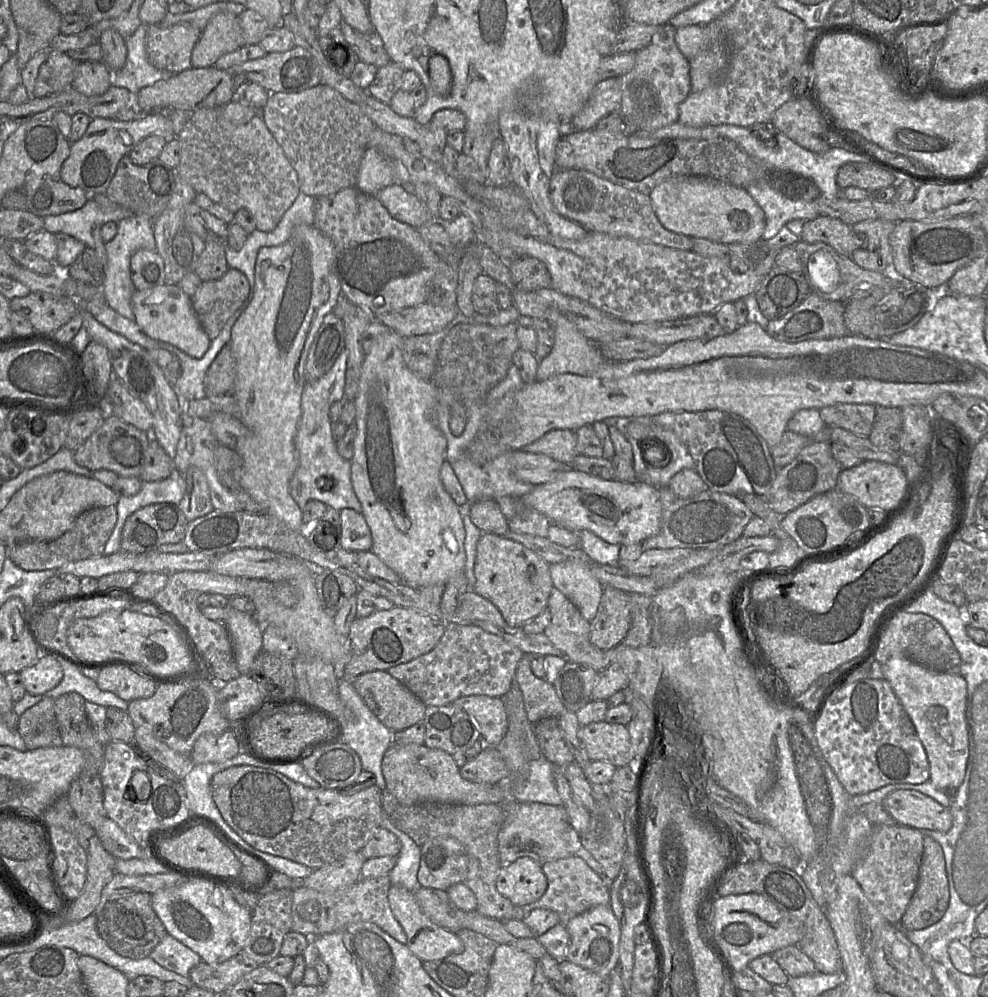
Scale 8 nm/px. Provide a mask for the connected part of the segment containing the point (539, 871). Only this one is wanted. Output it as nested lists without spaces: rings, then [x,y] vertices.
[[[529,857],[502,865],[496,887],[514,906],[524,906],[539,900],[547,889],[548,881],[542,865]]]

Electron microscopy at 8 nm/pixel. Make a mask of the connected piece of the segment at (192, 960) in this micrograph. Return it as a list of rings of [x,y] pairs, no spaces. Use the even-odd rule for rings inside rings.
[[[168,933],[149,957],[163,968],[183,977],[189,977],[191,969],[202,961],[197,953]]]

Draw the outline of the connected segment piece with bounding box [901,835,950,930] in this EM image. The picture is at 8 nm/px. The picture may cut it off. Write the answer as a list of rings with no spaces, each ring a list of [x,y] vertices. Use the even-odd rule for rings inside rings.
[[[924,835],[923,846],[917,888],[901,918],[903,930],[924,929],[937,923],[944,916],[950,904],[950,888],[944,851],[940,844],[928,835]]]

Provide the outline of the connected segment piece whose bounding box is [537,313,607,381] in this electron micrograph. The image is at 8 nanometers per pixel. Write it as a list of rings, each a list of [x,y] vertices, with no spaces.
[[[553,313],[548,320],[554,329],[554,345],[550,353],[539,361],[537,380],[571,373],[581,376],[595,372],[605,361],[597,344],[586,338],[561,313]]]

